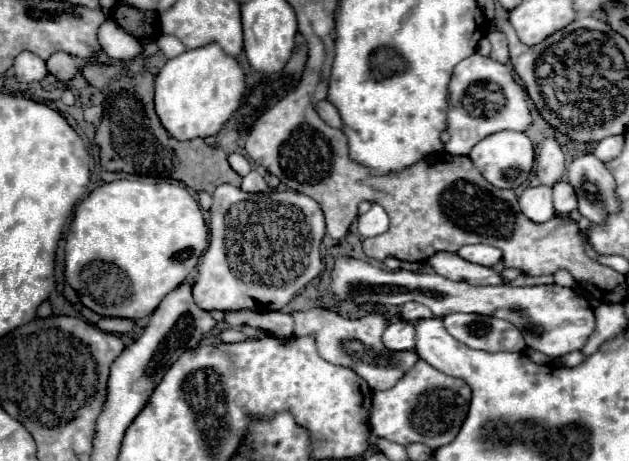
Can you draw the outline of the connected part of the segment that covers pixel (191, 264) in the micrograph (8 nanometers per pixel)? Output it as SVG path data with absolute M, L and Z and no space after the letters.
M136 174L113 180L109 184L103 184L99 188L95 188L75 208L75 216L73 216L73 222L71 222L69 230L67 230L67 238L65 238L65 282L77 292L81 304L91 308L99 316L115 316L115 318L129 318L129 320L145 318L145 316L153 314L153 310L159 306L161 298L165 298L165 294L169 294L169 290L175 290L177 286L181 286L181 282L185 282L187 276L195 270L195 266L199 264L199 256L205 252L205 248L209 244L207 236L209 236L209 230L207 230L205 218L201 214L201 208L199 208L199 204L193 200L193 196L187 192L187 188L181 182L170 178L155 179L152 176L139 176Z

